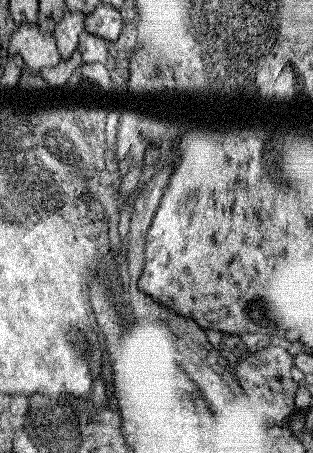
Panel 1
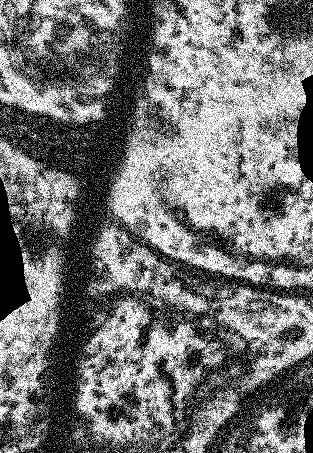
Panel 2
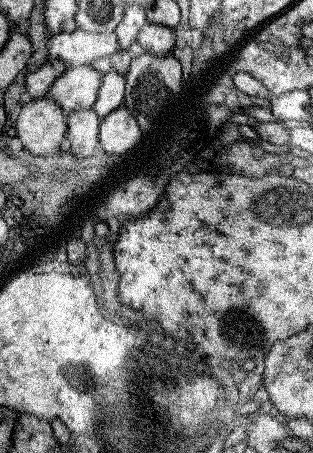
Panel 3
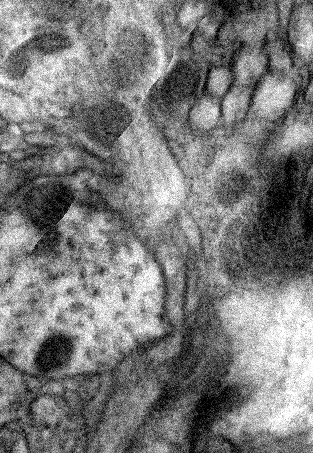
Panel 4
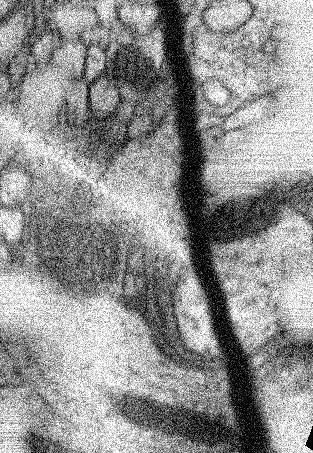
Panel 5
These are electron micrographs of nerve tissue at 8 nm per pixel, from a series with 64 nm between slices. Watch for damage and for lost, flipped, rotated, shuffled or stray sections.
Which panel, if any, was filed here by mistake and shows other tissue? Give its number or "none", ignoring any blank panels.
2

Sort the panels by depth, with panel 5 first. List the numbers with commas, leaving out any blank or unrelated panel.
5, 3, 4, 1

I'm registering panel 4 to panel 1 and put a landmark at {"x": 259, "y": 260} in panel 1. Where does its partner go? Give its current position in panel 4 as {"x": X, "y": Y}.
{"x": 56, "y": 304}

